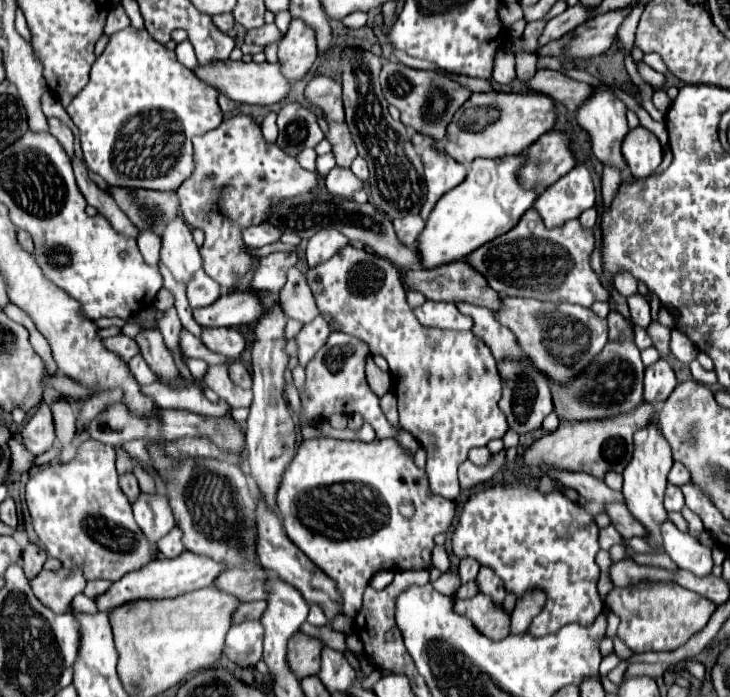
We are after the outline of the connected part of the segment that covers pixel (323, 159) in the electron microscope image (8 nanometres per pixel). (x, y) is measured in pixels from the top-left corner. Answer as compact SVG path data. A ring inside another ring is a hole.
M326 153L326 155L318 155L316 157L316 169L320 175L328 175L328 171L336 165L334 161L334 155L332 153Z

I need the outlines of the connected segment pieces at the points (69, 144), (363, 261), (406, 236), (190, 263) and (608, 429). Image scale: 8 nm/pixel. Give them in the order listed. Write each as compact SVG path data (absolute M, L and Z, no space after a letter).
M50 117L48 119L48 127L50 127L48 129L50 135L54 135L60 141L60 145L64 147L64 151L72 159L72 155L74 155L74 133L64 123L60 123L56 117Z
M350 243L344 245L332 259L308 269L308 285L312 287L316 307L322 315L330 315L330 327L354 337L360 337L370 345L372 355L382 355L390 365L390 375L394 377L394 391L398 397L398 421L412 433L418 443L426 449L426 473L430 479L430 489L446 499L456 499L460 495L460 485L456 471L460 463L466 461L470 447L486 445L490 439L500 439L508 431L504 413L498 407L502 395L502 379L496 367L496 359L488 347L474 337L474 333L428 329L418 323L412 309L406 303L406 287L396 265L388 259L356 249Z
M408 215L404 219L394 221L396 237L400 239L400 243L408 243L408 247L414 245L414 241L422 229L424 229L424 221L420 219L420 215Z
M176 217L166 225L160 259L172 271L174 279L184 285L188 285L188 279L192 279L198 269L202 269L202 255L192 239L190 227L182 217Z
M644 401L636 411L606 421L576 421L576 423L562 421L556 431L542 435L532 445L528 445L522 455L524 459L528 459L528 463L548 463L550 467L588 473L598 479L604 479L608 471L618 471L618 473L624 471L626 463L632 459L632 449L634 449L632 435L638 427L650 423L654 411L656 407Z

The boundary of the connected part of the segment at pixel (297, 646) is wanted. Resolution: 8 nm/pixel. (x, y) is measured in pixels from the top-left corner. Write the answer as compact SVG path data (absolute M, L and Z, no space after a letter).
M298 631L288 641L288 667L292 667L292 671L296 671L300 679L316 675L320 671L320 649L320 639L308 637Z

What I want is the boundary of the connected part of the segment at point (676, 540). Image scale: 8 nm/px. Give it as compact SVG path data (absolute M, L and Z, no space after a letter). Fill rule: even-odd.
M670 519L660 527L664 549L670 555L670 559L686 571L692 571L694 575L712 575L712 549L702 545L698 539L694 539L688 533L682 533Z

